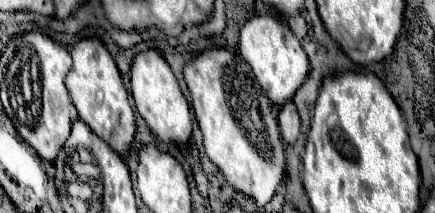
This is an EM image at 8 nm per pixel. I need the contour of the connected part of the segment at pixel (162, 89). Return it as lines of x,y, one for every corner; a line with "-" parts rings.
145,51
135,57
131,67
131,93
139,115
145,119
151,133
155,133
159,141
175,145
187,145
191,141
191,119
187,101
171,67
157,51

